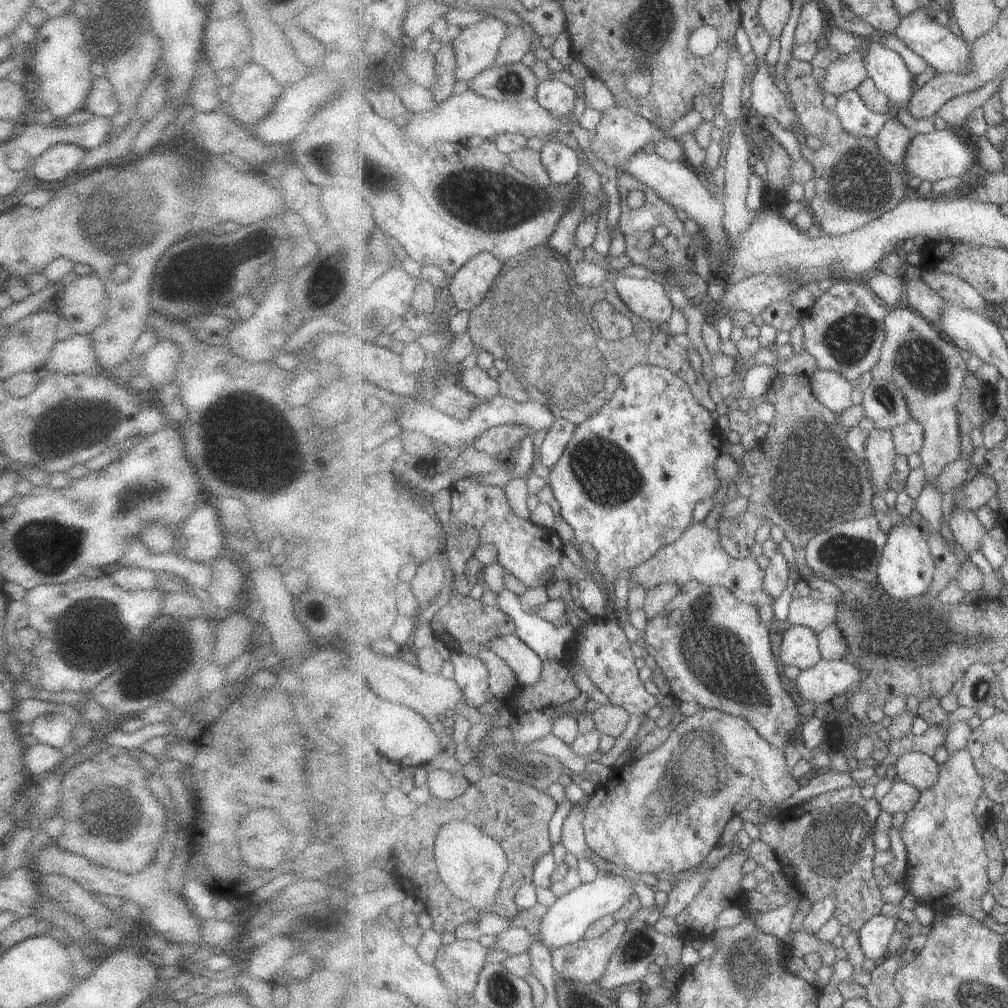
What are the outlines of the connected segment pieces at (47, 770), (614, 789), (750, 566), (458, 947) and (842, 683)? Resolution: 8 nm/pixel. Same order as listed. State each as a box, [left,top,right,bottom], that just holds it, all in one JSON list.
[[24,742,62,779],[583,707,801,877],[631,522,777,608],[435,939,490,995],[796,659,865,705]]

